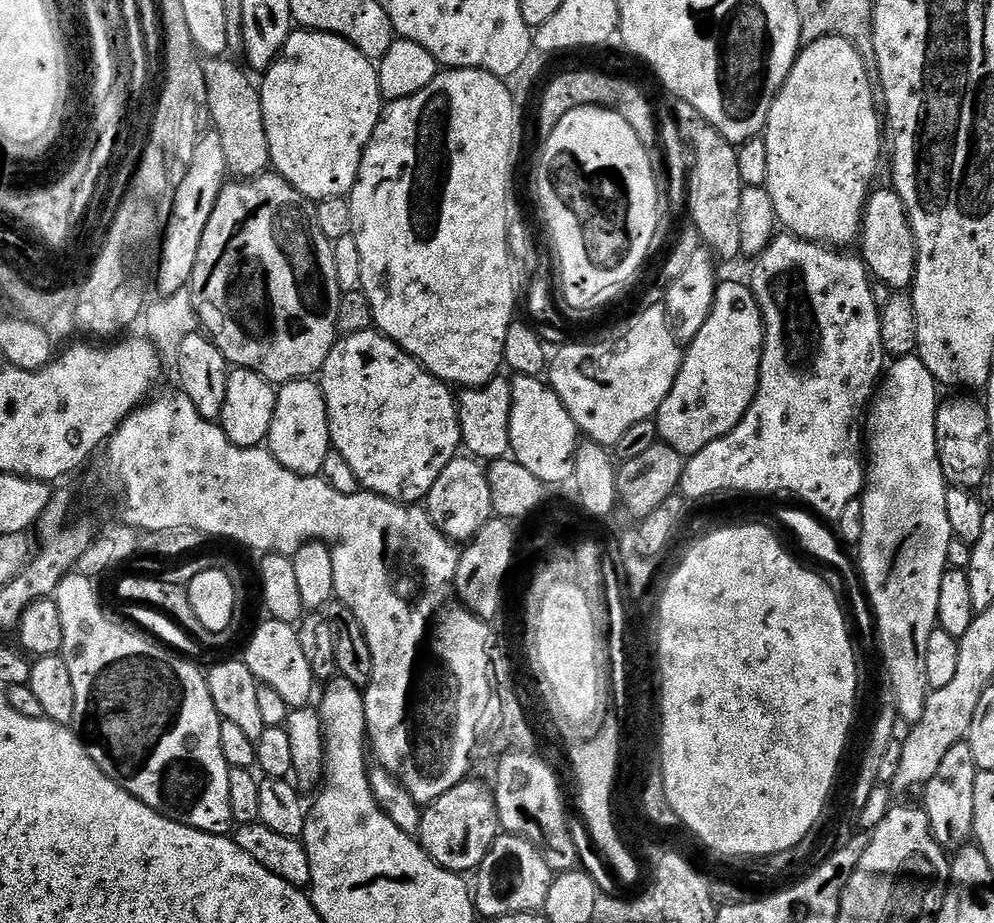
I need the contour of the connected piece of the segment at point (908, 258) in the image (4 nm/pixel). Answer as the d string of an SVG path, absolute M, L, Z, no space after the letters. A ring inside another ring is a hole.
M891 187L879 188L869 195L868 203L864 205L858 252L871 279L877 285L885 284L886 287L892 288L888 290L900 294L911 289L912 280L916 276L916 243L912 237L908 215L904 213L902 198Z

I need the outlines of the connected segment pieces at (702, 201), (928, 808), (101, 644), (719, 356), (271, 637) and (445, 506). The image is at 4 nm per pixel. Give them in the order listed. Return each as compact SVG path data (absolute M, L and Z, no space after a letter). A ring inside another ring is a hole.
M676 100L676 124L680 127L680 136L688 143L696 165L692 168L692 177L688 180L688 212L692 215L692 224L696 232L705 240L707 251L717 261L741 259L742 241L738 222L742 214L742 194L744 183L738 171L737 145L731 144L726 137L718 134L694 106L685 100Z
M966 740L956 743L947 752L936 776L925 785L922 806L931 822L932 835L941 848L959 851L972 836L974 816L974 778L978 774L973 751Z
M69 574L56 587L54 597L62 618L60 655L74 682L71 727L102 774L122 790L179 824L206 834L228 836L234 828L230 810L230 769L226 754L222 754L222 717L208 689L207 675L200 673L190 661L167 652L162 645L136 632L127 632L122 625L108 620L92 584L95 584L93 577Z
M721 279L710 318L687 345L678 378L654 417L660 440L687 458L730 434L754 402L763 353L764 319L755 294L747 283Z
M271 618L265 621L265 624L257 626L256 633L249 638L248 649L242 653L243 662L263 687L274 690L286 701L289 709L307 708L313 703L314 681L310 662L306 660L305 641L300 641L297 629L293 625Z
M457 455L455 460L448 463L446 470L438 474L438 482L434 482L426 501L426 511L428 517L434 522L434 526L442 530L447 540L453 542L475 540L476 535L488 525L488 521L494 516L490 498L490 482L485 465L467 455Z

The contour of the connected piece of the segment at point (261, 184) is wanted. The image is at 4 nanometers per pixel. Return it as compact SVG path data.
M275 174L253 176L251 180L233 179L225 183L222 194L214 206L214 214L210 214L210 222L206 222L206 231L202 233L202 242L198 246L198 258L194 262L190 291L194 298L196 317L200 319L200 328L206 333L209 340L222 350L232 368L254 370L254 374L261 376L273 386L289 384L292 380L306 380L315 377L324 369L326 358L330 350L336 345L338 333L338 302L341 290L338 286L338 273L334 270L333 241L322 234L318 227L316 204L302 195L290 182L286 182Z

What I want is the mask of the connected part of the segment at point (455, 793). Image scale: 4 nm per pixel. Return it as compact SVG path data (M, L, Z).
M469 778L423 809L416 836L424 852L441 869L468 874L489 859L488 854L492 846L494 848L497 845L500 831L495 795L491 787Z

